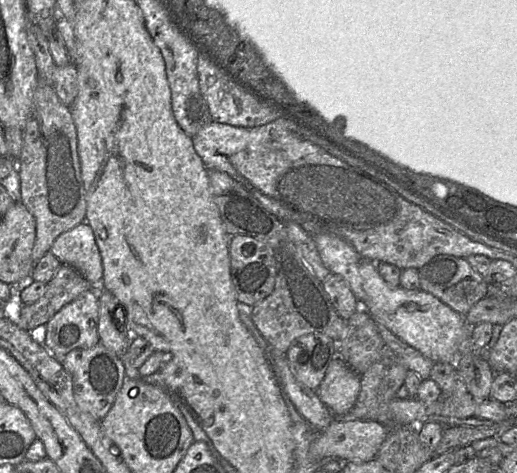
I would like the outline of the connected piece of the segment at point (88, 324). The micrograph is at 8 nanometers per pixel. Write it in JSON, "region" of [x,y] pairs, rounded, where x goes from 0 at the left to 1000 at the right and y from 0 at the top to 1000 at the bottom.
{"region":[[[168,613],[139,638],[120,649],[87,687],[83,732],[110,761],[118,761],[143,738],[176,736],[193,723],[190,708],[190,622],[186,613]]]}

